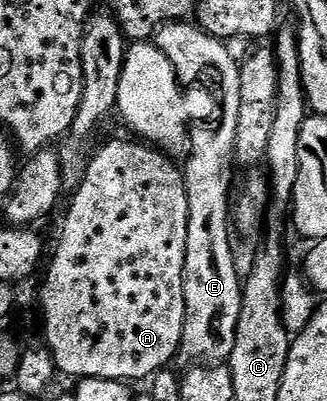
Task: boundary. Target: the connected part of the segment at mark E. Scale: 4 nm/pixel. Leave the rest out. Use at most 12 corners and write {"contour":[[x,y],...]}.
{"contour":[[167,22],[153,45],[219,111],[189,134],[178,361],[222,366],[243,282],[231,247],[240,63]]}

